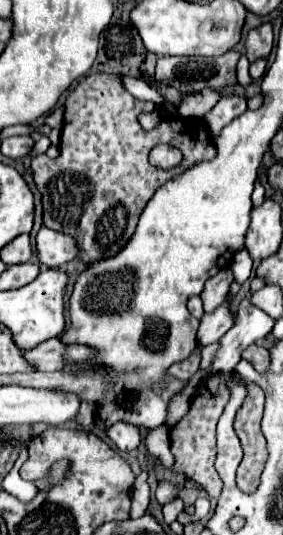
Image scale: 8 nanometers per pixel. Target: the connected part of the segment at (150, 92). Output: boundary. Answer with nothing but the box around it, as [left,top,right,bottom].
[124,76,167,106]

